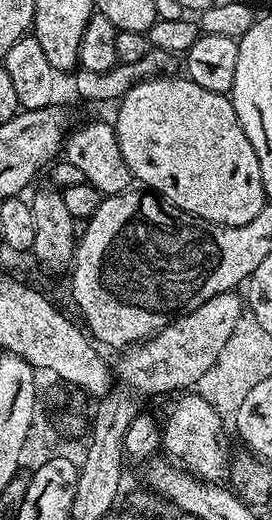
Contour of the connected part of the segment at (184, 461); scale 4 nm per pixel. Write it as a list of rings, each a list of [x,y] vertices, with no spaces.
[[[196,392],[180,394],[176,399],[178,401],[168,409],[165,421],[161,423],[162,450],[166,450],[172,460],[198,479],[212,483],[224,480],[229,471],[231,455],[228,455],[223,443],[222,415]]]

